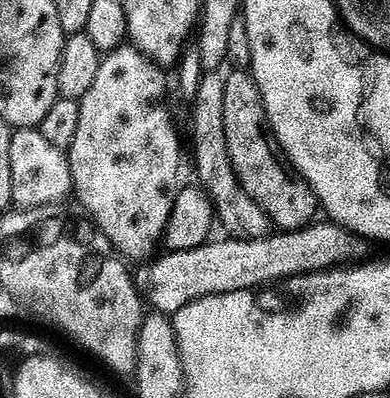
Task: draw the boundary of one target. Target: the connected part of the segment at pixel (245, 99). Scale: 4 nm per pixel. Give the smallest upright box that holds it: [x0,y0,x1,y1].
[224,69,320,232]

